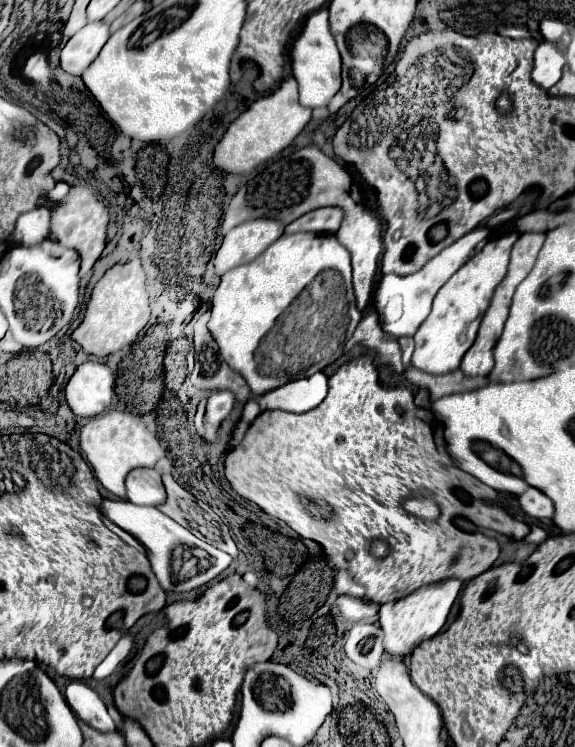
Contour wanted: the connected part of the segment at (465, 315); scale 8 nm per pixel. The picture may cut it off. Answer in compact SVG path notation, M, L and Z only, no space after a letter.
M519 233L513 235L501 235L487 241L487 245L475 253L435 295L431 313L421 323L421 327L415 333L415 351L411 357L411 363L415 369L425 373L449 373L459 369L459 363L467 349L473 345L477 337L477 329L481 323L481 317L485 313L485 307L489 305L489 299L493 295L493 289L503 281L509 265L509 253L513 243L517 241Z

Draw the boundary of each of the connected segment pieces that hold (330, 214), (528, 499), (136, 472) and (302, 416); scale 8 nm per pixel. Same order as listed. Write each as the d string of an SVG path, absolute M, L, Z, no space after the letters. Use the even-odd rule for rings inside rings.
M321 207L321 209L309 211L307 215L299 217L297 221L289 223L285 227L285 233L311 231L311 233L333 235L341 227L341 219L343 217L345 217L345 211L341 211L341 207Z
M527 489L519 497L519 505L525 511L525 515L533 519L543 519L543 517L553 517L553 503L547 495L543 495L537 489Z
M133 469L127 475L127 499L137 505L165 503L165 487L155 469Z
M369 355L343 365L329 379L329 393L319 407L307 413L263 411L251 423L243 443L227 453L225 477L237 495L253 501L267 515L285 521L297 535L319 543L329 563L335 569L349 571L365 587L363 599L377 605L397 601L421 585L449 577L469 581L497 559L497 535L523 539L529 533L527 523L507 515L495 489L479 483L453 463L445 451L443 427L415 407L407 387L383 389L379 385L377 365ZM411 495L433 499L441 509L439 521L429 523L405 513L401 501ZM375 539L389 545L387 557L373 557L371 543Z

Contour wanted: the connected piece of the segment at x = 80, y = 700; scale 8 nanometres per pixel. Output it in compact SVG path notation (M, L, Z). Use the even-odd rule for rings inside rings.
M71 681L65 689L65 699L75 715L83 723L89 723L89 727L97 727L97 731L115 731L115 723L109 717L104 701L85 682Z

